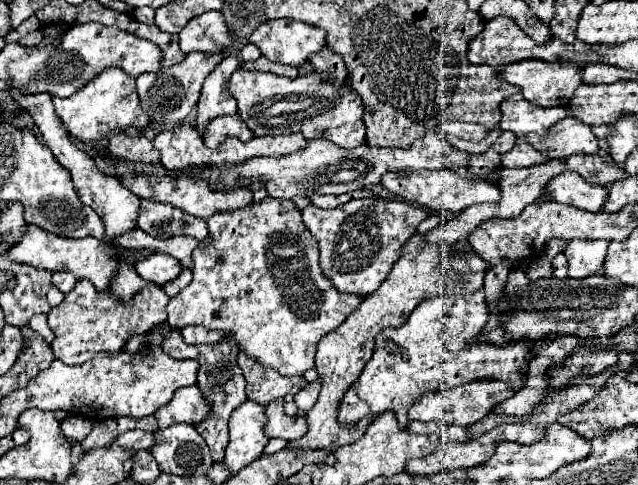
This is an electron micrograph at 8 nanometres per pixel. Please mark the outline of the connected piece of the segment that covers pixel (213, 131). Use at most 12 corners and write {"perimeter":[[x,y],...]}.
{"perimeter":[[239,114],[213,118],[203,136],[207,148],[219,146],[227,136],[253,138]]}

